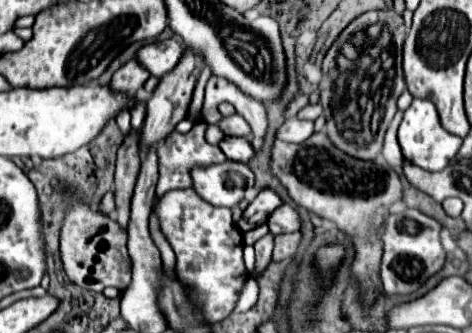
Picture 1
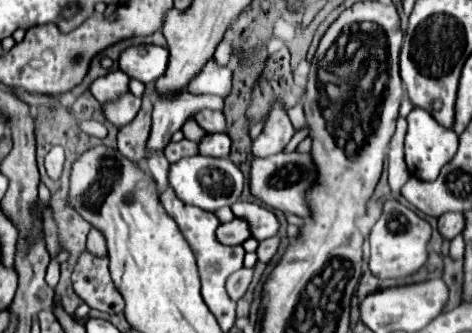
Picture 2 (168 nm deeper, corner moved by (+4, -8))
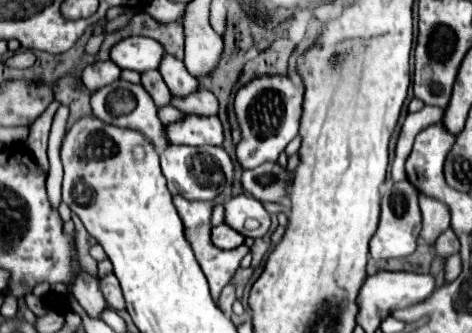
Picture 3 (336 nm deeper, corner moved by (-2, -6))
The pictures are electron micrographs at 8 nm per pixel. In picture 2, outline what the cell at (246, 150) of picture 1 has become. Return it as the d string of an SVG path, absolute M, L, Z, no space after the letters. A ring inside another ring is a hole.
M206 134L204 140L200 142L200 152L202 156L214 156L214 158L228 158L232 148L232 140L228 134Z

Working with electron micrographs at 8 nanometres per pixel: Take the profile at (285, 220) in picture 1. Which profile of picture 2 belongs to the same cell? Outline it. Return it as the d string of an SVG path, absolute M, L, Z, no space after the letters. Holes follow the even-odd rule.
M238 201L238 204L232 206L234 216L242 216L248 220L252 236L256 240L266 240L270 236L276 236L280 230L280 222L276 214L258 203Z

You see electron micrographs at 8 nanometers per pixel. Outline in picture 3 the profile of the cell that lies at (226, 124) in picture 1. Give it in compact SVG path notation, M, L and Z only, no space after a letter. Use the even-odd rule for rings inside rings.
M198 88L196 92L182 98L172 96L170 104L184 114L204 114L204 116L218 114L218 100L206 88Z

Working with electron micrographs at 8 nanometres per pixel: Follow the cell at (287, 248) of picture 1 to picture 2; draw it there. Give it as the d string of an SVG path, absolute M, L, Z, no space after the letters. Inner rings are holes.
M272 236L272 238L266 238L266 240L262 240L260 242L260 246L258 246L258 250L256 250L256 254L258 254L258 260L260 262L270 262L272 258L274 258L274 254L276 254L276 250L278 250L278 244L280 244L280 236Z

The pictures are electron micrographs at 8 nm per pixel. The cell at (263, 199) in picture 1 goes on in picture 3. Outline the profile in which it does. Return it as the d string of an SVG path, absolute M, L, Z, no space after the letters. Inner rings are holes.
M216 226L212 228L212 244L222 248L222 250L232 250L232 248L238 248L240 244L244 242L244 236L242 234L236 234L236 230L232 230L230 226Z

